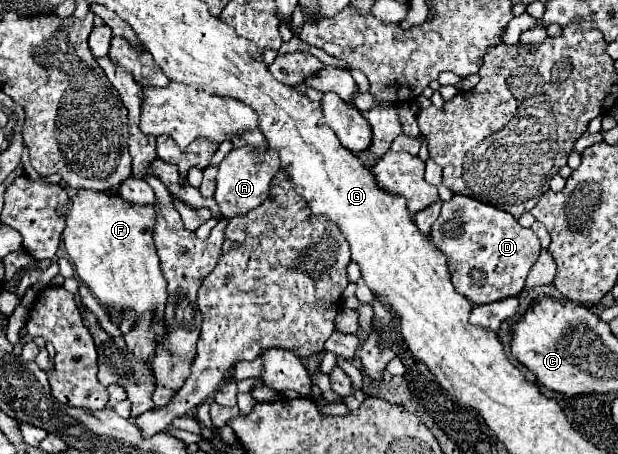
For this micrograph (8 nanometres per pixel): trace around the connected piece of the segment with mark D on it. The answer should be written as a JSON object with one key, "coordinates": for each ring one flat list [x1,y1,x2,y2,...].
{"coordinates":[[454,195,442,203,430,239,446,255,456,291,476,305,518,295,540,253,540,241,530,227,522,227,510,213,494,205,464,195]]}

